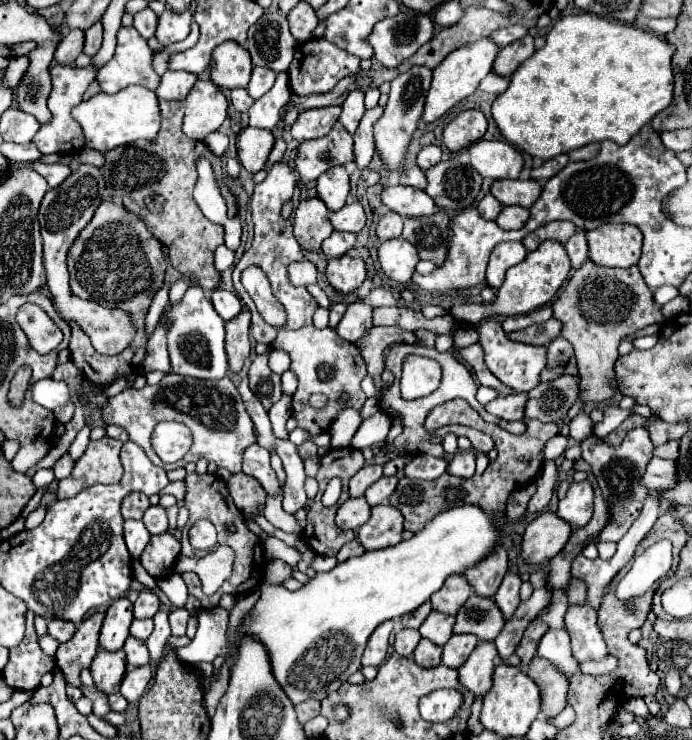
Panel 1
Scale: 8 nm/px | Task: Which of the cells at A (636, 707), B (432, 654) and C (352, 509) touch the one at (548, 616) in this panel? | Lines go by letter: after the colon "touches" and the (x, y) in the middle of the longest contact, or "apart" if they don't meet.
A: apart
B: apart
C: apart

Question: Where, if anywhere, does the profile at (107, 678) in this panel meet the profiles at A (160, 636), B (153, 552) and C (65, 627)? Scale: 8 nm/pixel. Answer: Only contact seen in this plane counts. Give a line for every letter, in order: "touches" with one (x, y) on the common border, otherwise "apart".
A: apart
B: apart
C: apart

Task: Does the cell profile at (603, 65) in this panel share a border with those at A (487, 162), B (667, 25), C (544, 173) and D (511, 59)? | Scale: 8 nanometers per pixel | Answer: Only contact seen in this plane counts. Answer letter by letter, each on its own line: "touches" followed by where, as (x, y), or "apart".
A: touches (511, 144)
B: touches (653, 33)
C: touches (556, 156)
D: touches (522, 63)

